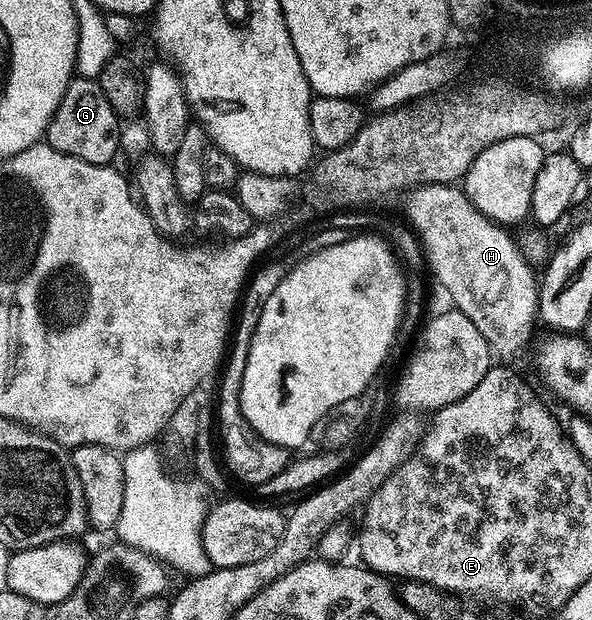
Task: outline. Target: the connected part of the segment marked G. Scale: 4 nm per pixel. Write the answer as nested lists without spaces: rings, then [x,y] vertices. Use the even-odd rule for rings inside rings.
[[[74,78],[70,80],[51,118],[44,139],[57,152],[74,156],[83,162],[109,166],[121,152],[122,127],[122,121],[111,102],[107,102],[100,83],[93,78]]]

